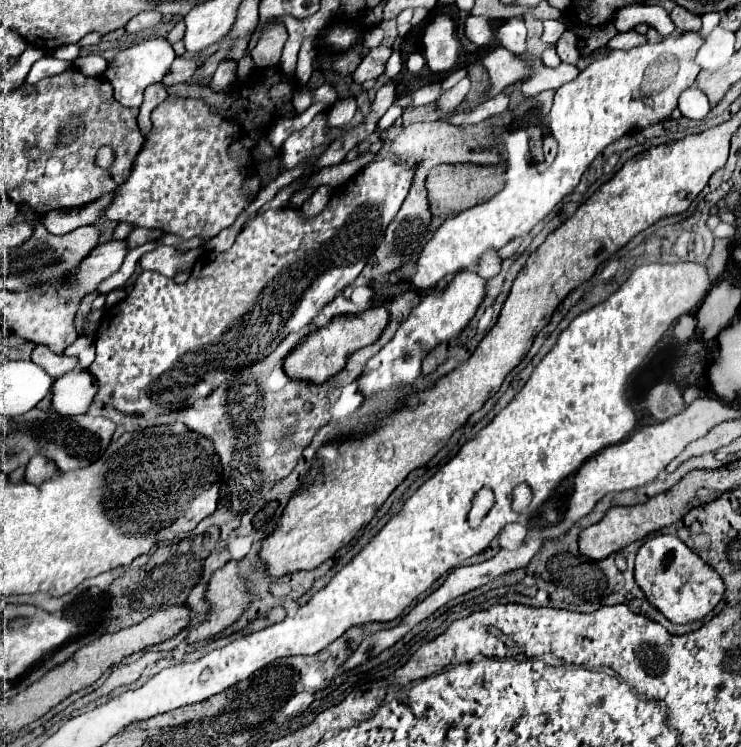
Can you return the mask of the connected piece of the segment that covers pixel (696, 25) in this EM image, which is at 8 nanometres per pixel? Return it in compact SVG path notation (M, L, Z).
M675 6L671 12L671 20L675 22L675 26L683 32L699 32L701 30L701 16L691 14L689 10L685 10L683 6Z

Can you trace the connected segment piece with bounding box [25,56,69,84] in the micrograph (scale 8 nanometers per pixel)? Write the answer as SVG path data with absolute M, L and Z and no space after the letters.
M45 56L33 64L33 68L29 71L25 82L35 84L37 80L41 80L45 76L63 72L67 66L69 66L69 62L67 61L59 60L53 56Z

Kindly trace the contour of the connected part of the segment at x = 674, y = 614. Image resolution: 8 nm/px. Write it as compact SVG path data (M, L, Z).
M655 536L639 548L635 560L635 582L649 604L673 624L687 624L705 618L725 594L721 576L677 536Z

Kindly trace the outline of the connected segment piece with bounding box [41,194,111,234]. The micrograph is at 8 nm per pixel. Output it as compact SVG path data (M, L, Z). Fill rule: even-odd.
M111 194L103 196L99 202L87 204L85 208L71 208L71 210L53 210L47 216L43 216L43 224L51 234L69 234L79 226L93 224L99 214L109 206Z

